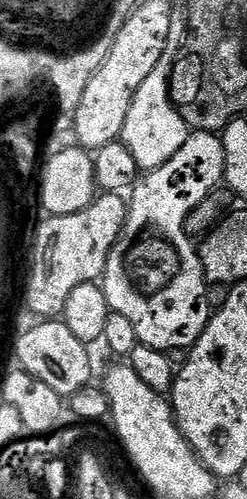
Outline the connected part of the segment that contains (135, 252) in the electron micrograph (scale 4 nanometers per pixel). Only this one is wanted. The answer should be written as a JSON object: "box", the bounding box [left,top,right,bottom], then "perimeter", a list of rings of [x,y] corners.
{"box":[102,130,225,354],"perimeter":[[[192,130],[188,133],[185,145],[169,161],[149,171],[131,189],[126,226],[118,242],[114,242],[110,250],[110,258],[106,262],[102,277],[102,287],[109,309],[125,316],[133,324],[140,343],[154,346],[154,350],[169,354],[176,354],[179,348],[191,350],[204,333],[204,327],[210,319],[210,307],[208,308],[207,302],[204,301],[210,291],[210,285],[204,279],[197,245],[194,240],[192,244],[187,230],[184,229],[184,223],[192,211],[200,208],[203,199],[221,187],[225,162],[224,142],[217,133]]]}

